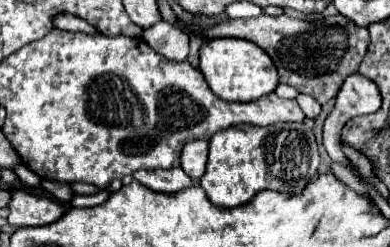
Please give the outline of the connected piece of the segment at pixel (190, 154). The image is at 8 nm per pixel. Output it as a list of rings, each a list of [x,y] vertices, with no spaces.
[[[190,141],[182,149],[180,167],[190,179],[200,179],[204,175],[206,159],[208,159],[208,141]]]

